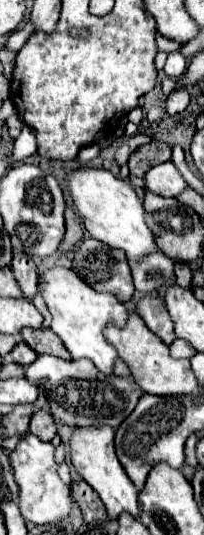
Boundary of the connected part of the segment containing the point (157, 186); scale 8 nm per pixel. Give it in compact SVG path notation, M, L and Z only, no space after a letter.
M161 163L149 169L143 181L145 181L147 191L153 191L161 197L175 197L177 193L181 193L187 187L187 183L183 181L183 177L179 175L173 163Z

